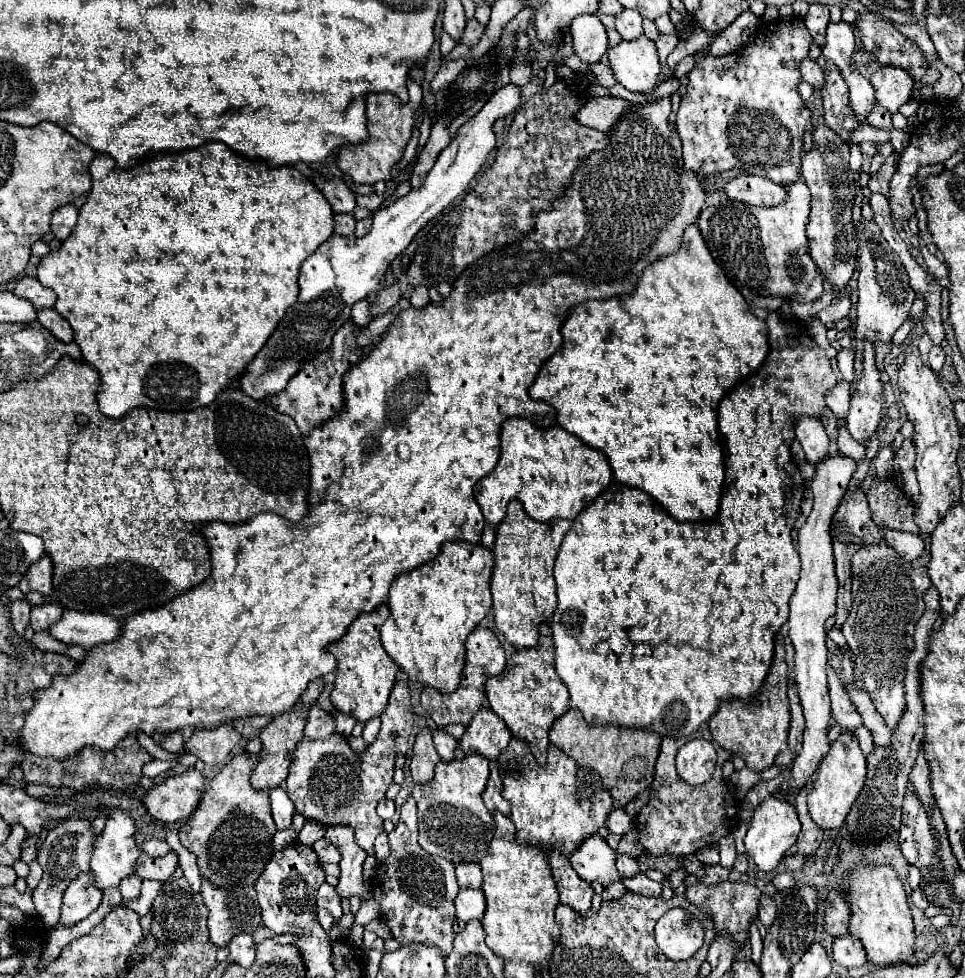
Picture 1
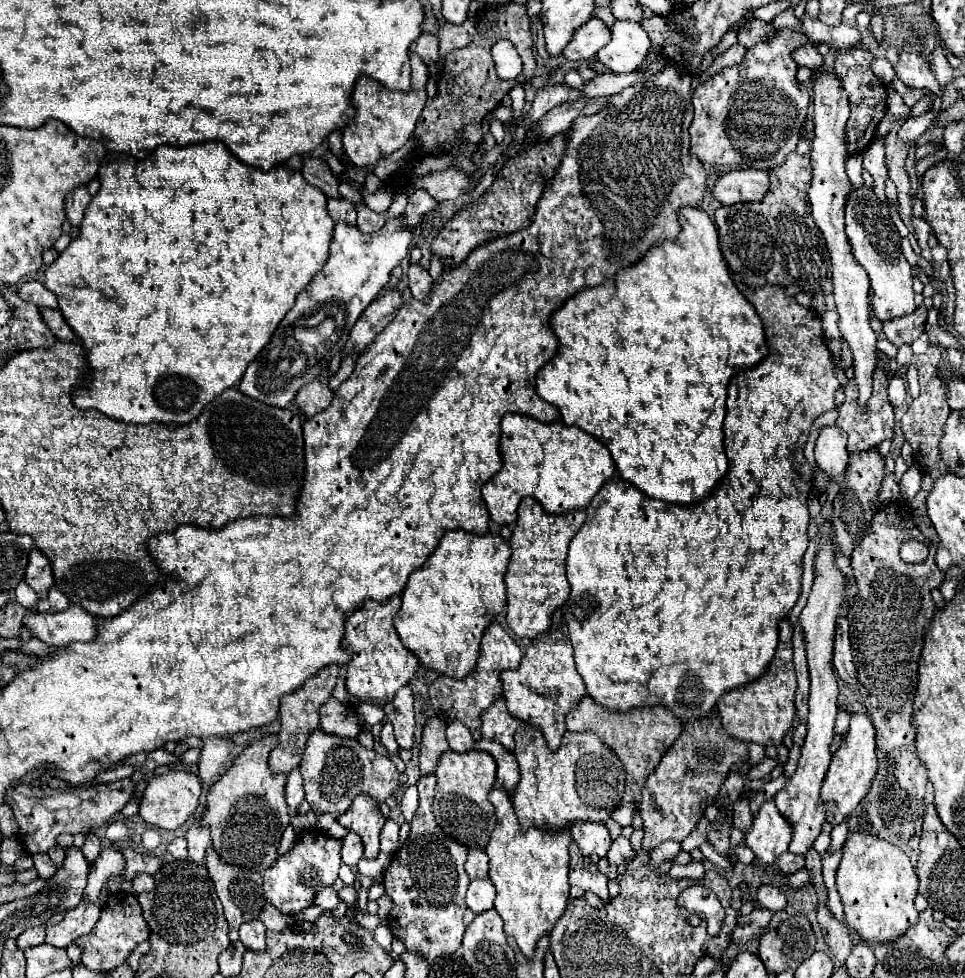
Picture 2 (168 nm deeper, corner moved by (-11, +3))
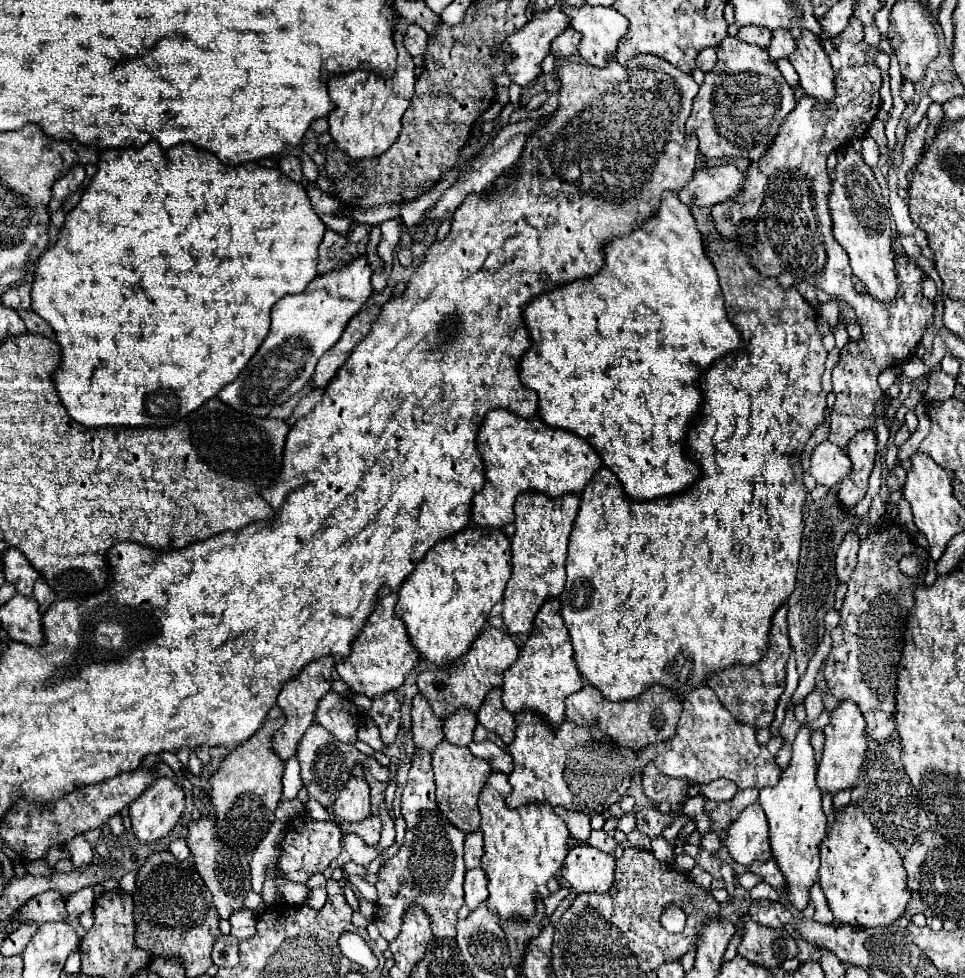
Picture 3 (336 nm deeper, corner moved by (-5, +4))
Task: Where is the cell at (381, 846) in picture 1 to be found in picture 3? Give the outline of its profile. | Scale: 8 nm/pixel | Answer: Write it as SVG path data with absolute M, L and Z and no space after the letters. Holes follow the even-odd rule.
M372 816L368 822L362 824L350 824L350 832L358 834L368 846L376 846L382 836L382 822L378 816Z

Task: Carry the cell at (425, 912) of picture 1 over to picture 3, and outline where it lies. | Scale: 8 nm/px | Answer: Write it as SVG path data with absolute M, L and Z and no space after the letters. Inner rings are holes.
M414 752L412 756L412 768L408 772L408 782L402 794L402 816L406 820L406 836L404 842L398 850L398 854L390 860L386 860L386 864L380 868L378 872L378 882L376 882L376 890L380 892L378 896L378 912L376 912L376 926L380 930L380 936L386 938L388 942L396 940L400 934L400 926L404 922L404 914L410 908L410 904L420 904L424 908L424 912L430 916L432 920L432 940L456 940L456 912L458 908L464 904L464 832L460 832L458 828L454 828L452 824L448 824L448 820L438 812L436 800L434 800L434 772L432 772L432 764L430 764L430 754L428 752Z

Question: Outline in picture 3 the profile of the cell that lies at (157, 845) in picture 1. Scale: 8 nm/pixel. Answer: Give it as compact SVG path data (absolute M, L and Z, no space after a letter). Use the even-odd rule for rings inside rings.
M176 838L176 840L172 840L170 846L168 846L168 850L170 850L178 860L186 860L188 854L190 854L188 844L186 844L186 838Z

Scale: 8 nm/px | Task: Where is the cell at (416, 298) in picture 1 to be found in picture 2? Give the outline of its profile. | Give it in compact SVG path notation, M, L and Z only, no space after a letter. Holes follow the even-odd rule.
M412 263L408 267L408 279L410 279L410 291L414 295L414 299L424 299L430 293L432 287L432 277L426 269L420 267L420 263Z

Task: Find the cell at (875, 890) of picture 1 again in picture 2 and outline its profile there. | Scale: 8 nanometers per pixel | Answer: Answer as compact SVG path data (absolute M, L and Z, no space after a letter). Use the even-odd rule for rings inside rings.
M852 833L846 839L836 869L836 889L842 897L846 923L856 929L868 945L900 937L918 919L918 911L914 909L918 877L908 855L894 843L874 835Z

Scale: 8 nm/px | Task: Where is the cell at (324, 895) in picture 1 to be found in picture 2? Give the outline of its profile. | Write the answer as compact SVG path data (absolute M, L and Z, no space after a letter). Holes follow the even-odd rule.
M329 886L328 889L322 889L320 893L316 893L314 905L322 907L322 909L336 909L340 905L340 899L338 899L336 891Z

